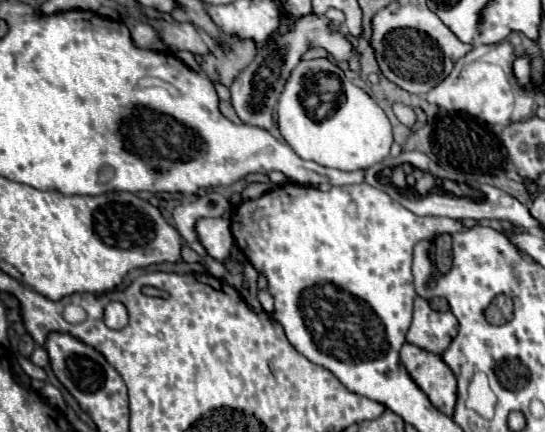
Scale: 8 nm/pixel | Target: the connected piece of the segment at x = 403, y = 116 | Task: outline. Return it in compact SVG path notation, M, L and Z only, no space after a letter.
M395 103L395 105L393 105L393 111L395 111L397 119L399 119L405 127L413 127L413 123L415 123L415 113L413 113L411 107L407 107L407 105L403 105L403 103Z

